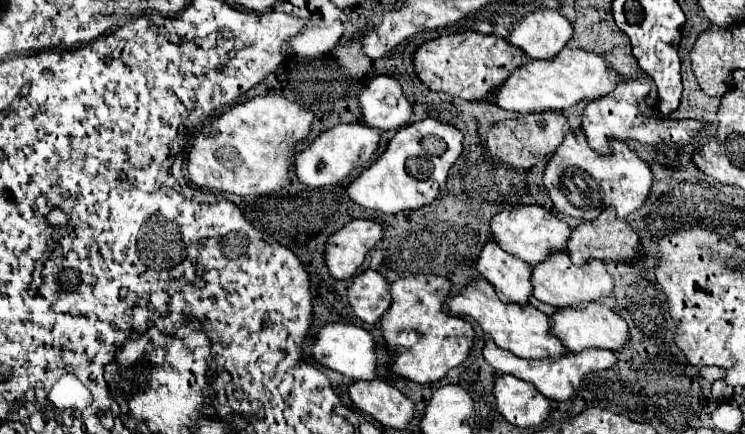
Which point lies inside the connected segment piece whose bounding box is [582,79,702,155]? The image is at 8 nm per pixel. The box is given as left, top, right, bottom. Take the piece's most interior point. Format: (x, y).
(616, 116)

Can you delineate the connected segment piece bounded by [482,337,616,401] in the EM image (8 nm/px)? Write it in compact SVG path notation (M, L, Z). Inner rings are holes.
M484 337L484 349L482 349L484 361L494 367L496 373L510 373L526 383L532 383L544 397L554 401L566 401L574 395L574 391L580 387L582 377L594 371L608 369L616 363L616 357L612 351L606 349L586 349L586 353L566 353L562 357L548 357L548 359L522 359L514 353L500 349L494 341Z

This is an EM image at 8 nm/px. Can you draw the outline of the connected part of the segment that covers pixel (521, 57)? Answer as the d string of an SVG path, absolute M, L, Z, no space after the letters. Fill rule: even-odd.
M464 31L426 41L412 55L414 73L430 91L448 93L468 101L490 99L490 93L496 91L518 65L524 65L524 61L528 61L528 57L506 39L482 35L478 31Z

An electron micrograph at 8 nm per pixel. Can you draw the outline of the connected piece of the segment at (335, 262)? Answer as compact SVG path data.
M352 219L330 235L324 245L324 261L334 279L352 277L362 265L368 249L372 249L384 231L370 219Z

